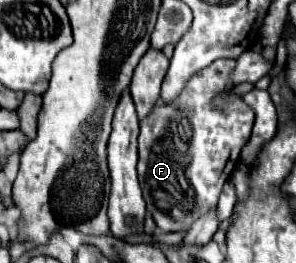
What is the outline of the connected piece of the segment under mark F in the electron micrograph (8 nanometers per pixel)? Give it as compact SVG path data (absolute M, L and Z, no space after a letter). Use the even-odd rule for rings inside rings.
M216 59L210 67L196 73L182 95L172 103L158 103L158 107L140 123L140 137L138 137L138 179L142 185L144 201L148 205L148 213L154 217L158 229L162 233L172 231L188 231L196 219L214 211L218 205L218 197L222 193L224 183L230 179L232 161L240 159L244 143L250 138L254 125L254 111L240 99L234 97L234 105L228 105L224 111L216 111L210 101L218 95L228 91L228 75L234 69L234 59Z

